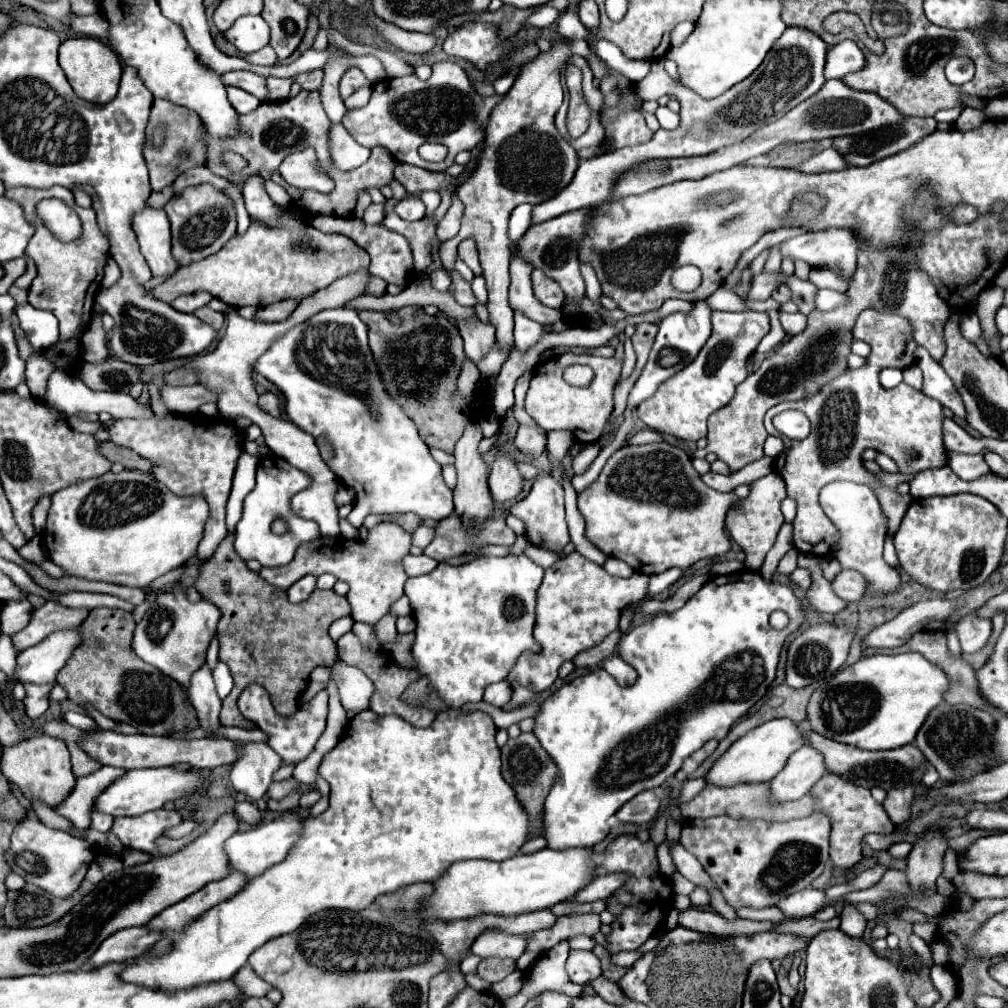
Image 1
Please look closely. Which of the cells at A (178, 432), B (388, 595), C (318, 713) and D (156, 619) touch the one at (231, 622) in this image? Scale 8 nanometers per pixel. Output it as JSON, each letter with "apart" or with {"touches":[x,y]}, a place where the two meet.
{"A":{"touches":[215,549]},"B":{"touches":[270,583]},"C":{"touches":[270,701]},"D":{"touches":[220,611]}}

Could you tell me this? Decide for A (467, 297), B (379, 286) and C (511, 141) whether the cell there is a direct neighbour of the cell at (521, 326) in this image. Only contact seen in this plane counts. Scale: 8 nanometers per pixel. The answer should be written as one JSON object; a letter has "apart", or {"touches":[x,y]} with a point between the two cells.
{"A":"apart","B":"apart","C":{"touches":[513,329]}}

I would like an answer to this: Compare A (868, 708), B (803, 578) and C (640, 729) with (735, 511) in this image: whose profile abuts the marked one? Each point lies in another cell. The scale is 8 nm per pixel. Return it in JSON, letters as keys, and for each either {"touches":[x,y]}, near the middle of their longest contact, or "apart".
{"A":"apart","B":"apart","C":{"touches":[751,570]}}

